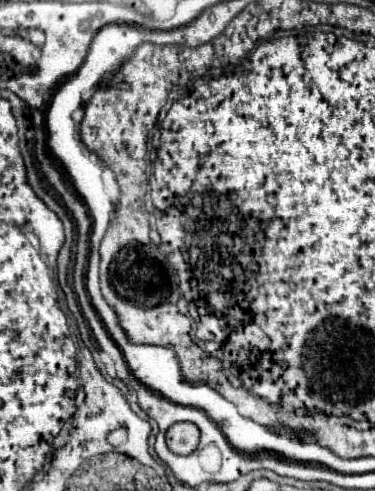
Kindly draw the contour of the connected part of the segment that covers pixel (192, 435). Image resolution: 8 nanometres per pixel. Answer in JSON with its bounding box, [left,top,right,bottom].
[167,422,199,454]

